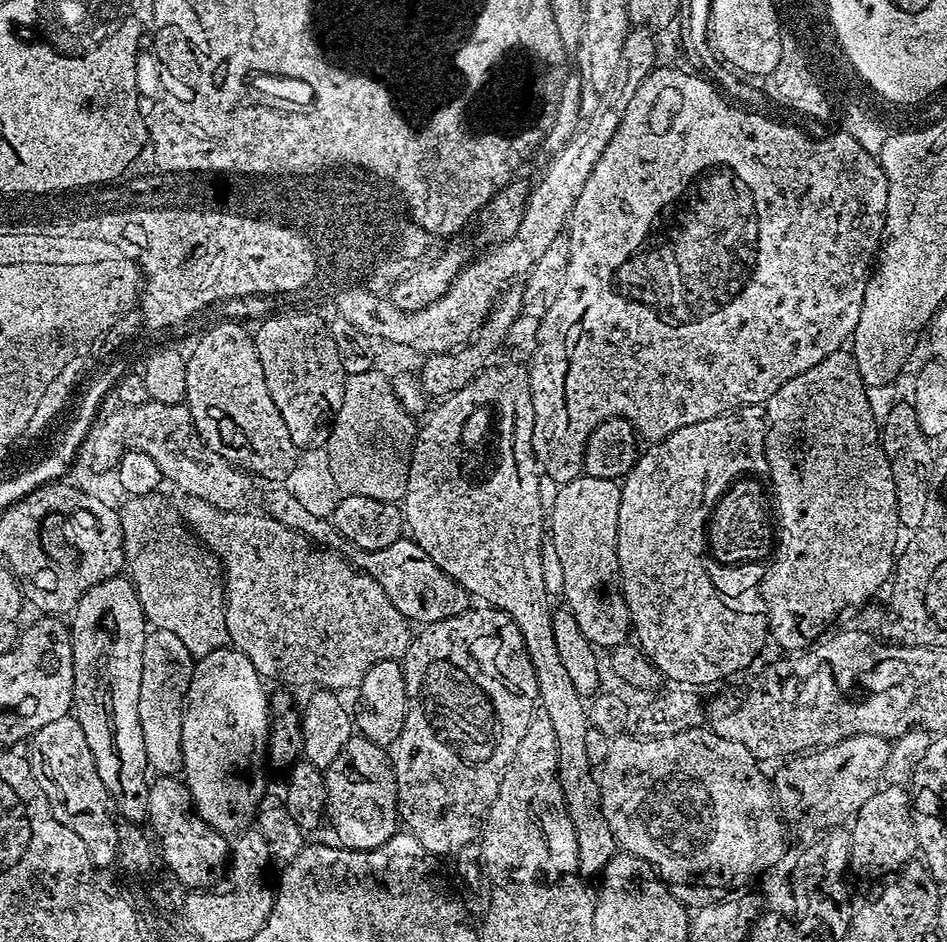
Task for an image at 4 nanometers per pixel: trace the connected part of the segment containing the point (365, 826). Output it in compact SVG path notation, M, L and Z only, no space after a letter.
M354 734L342 746L338 758L330 762L328 768L323 769L328 795L326 820L336 831L339 847L351 848L354 852L374 850L378 846L395 836L398 831L398 813L396 810L396 775L392 769L389 753L381 745L370 742L365 736Z

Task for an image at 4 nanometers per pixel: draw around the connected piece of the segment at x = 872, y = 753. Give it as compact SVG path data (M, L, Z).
M858 733L832 747L797 754L781 763L776 780L774 776L774 796L783 819L793 820L796 824L805 820L815 830L843 825L849 818L855 817L866 798L875 794L890 750L888 738Z

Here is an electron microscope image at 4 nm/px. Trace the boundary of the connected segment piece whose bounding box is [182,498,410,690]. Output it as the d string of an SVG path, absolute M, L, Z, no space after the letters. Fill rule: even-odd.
M188 498L183 502L185 504L184 508L182 504L182 519L187 524L188 531L209 552L216 555L224 574L224 613L231 647L237 648L242 654L246 654L246 658L250 658L250 662L254 662L254 670L258 670L260 677L277 676L278 679L285 680L288 684L312 684L308 686L329 690L341 690L340 688L356 690L359 689L362 678L366 678L366 670L370 670L370 666L374 666L380 660L400 660L403 657L410 639L410 631L408 632L410 621L402 614L398 614L398 610L394 610L394 602L390 602L390 598L386 598L386 590L382 590L382 586L378 586L378 582L374 582L374 578L370 578L370 574L357 570L339 552L313 544L305 536L298 534L298 530L290 530L290 526L282 526L282 522L270 518L260 510L257 512L248 512L249 510L227 512L205 500Z

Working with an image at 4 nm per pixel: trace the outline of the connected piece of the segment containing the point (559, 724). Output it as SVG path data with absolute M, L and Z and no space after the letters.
M500 364L497 368L493 366L485 367L479 376L475 376L462 390L454 394L443 397L440 404L432 413L427 413L428 421L421 426L420 432L415 433L412 445L412 461L408 467L408 481L402 501L402 511L406 532L411 539L415 540L426 554L430 554L433 562L439 566L454 582L458 582L468 592L469 597L476 596L487 607L497 608L505 612L509 618L518 626L522 638L526 642L526 650L530 654L530 662L534 666L534 674L538 682L538 704L545 714L550 718L551 725L554 726L554 742L558 750L558 782L562 786L562 798L566 810L570 814L570 822L574 826L574 838L578 844L578 862L580 863L580 875L585 878L591 876L599 877L604 868L610 862L610 858L616 855L618 845L614 834L610 834L610 826L606 826L606 818L602 814L600 805L600 781L594 771L594 764L588 761L588 732L590 725L588 722L588 710L585 697L580 696L574 690L574 685L570 682L568 671L562 666L562 661L558 656L557 643L554 642L554 626L552 625L553 605L548 605L548 584L544 581L544 548L546 552L546 504L540 501L540 480L542 472L536 462L536 455L532 449L532 435L534 434L534 402L532 401L532 387L528 381L528 368L520 364Z

